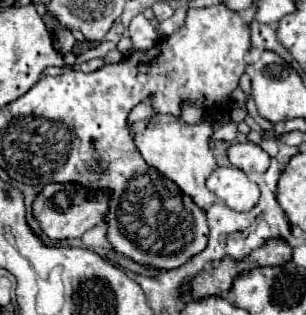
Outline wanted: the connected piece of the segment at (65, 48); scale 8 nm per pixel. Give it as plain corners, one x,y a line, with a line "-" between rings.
61,29
58,33
56,33
54,39
60,43
60,52
62,55
69,53
74,46
73,41
76,41
73,34
69,30
64,29

